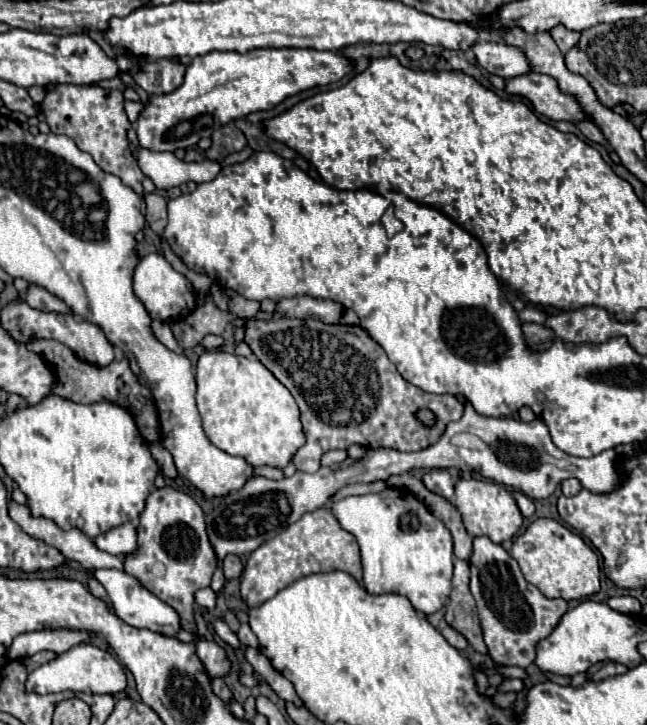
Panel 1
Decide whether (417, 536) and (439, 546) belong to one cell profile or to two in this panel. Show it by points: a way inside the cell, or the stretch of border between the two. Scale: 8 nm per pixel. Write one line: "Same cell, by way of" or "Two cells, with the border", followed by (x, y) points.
Same cell, by way of (428, 540)

